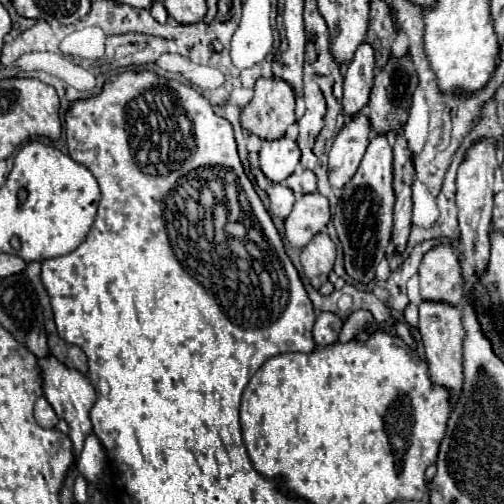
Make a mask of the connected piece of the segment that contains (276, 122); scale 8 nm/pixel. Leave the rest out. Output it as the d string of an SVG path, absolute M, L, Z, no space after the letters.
M259 79L255 97L241 111L243 131L259 139L281 139L285 129L295 123L295 93L279 79Z

